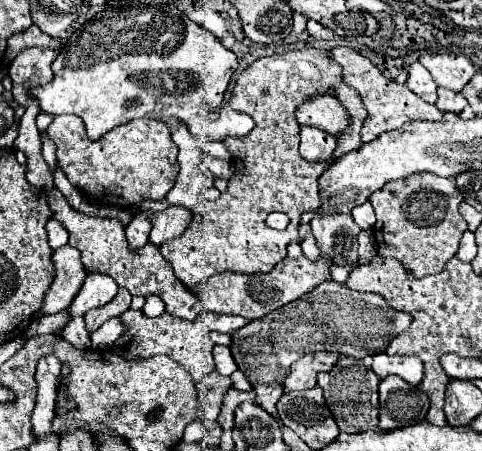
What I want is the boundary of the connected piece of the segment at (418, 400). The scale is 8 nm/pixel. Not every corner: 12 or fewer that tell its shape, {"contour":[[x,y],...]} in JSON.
{"contour":[[399,375],[379,383],[379,431],[425,421],[429,397]]}

